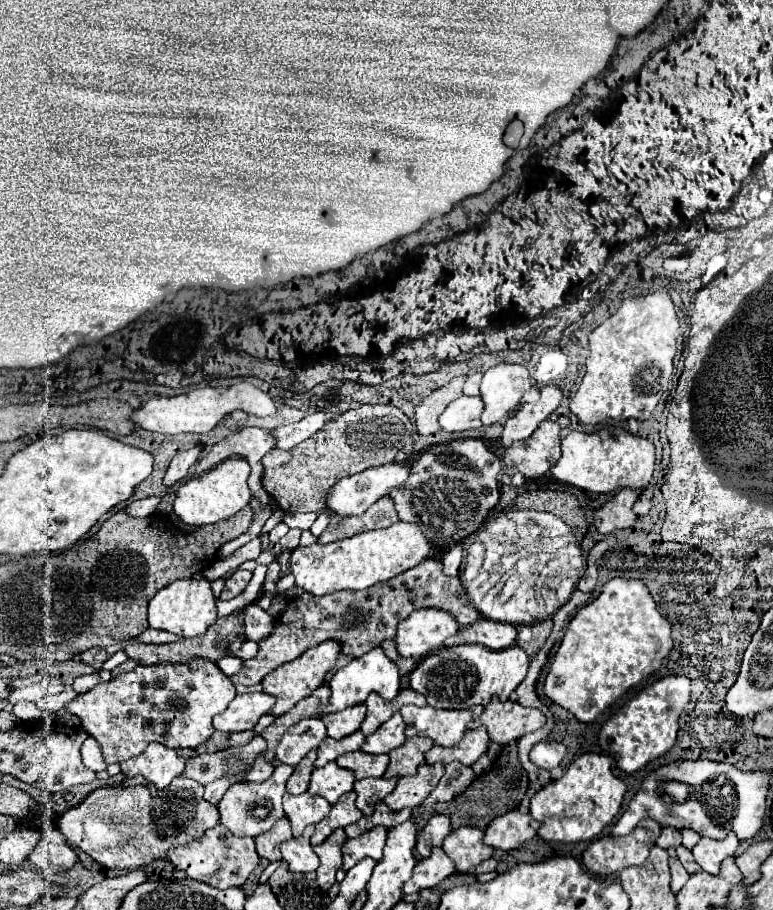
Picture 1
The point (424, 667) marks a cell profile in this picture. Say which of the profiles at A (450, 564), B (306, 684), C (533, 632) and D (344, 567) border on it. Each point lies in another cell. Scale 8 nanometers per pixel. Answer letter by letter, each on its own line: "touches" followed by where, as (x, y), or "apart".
A: apart
B: apart
C: touches (522, 649)
D: apart

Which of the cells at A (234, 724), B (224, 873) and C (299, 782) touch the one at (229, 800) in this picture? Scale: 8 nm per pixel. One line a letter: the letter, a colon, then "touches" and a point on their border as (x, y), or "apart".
A: apart
B: touches (233, 834)
C: touches (287, 780)

